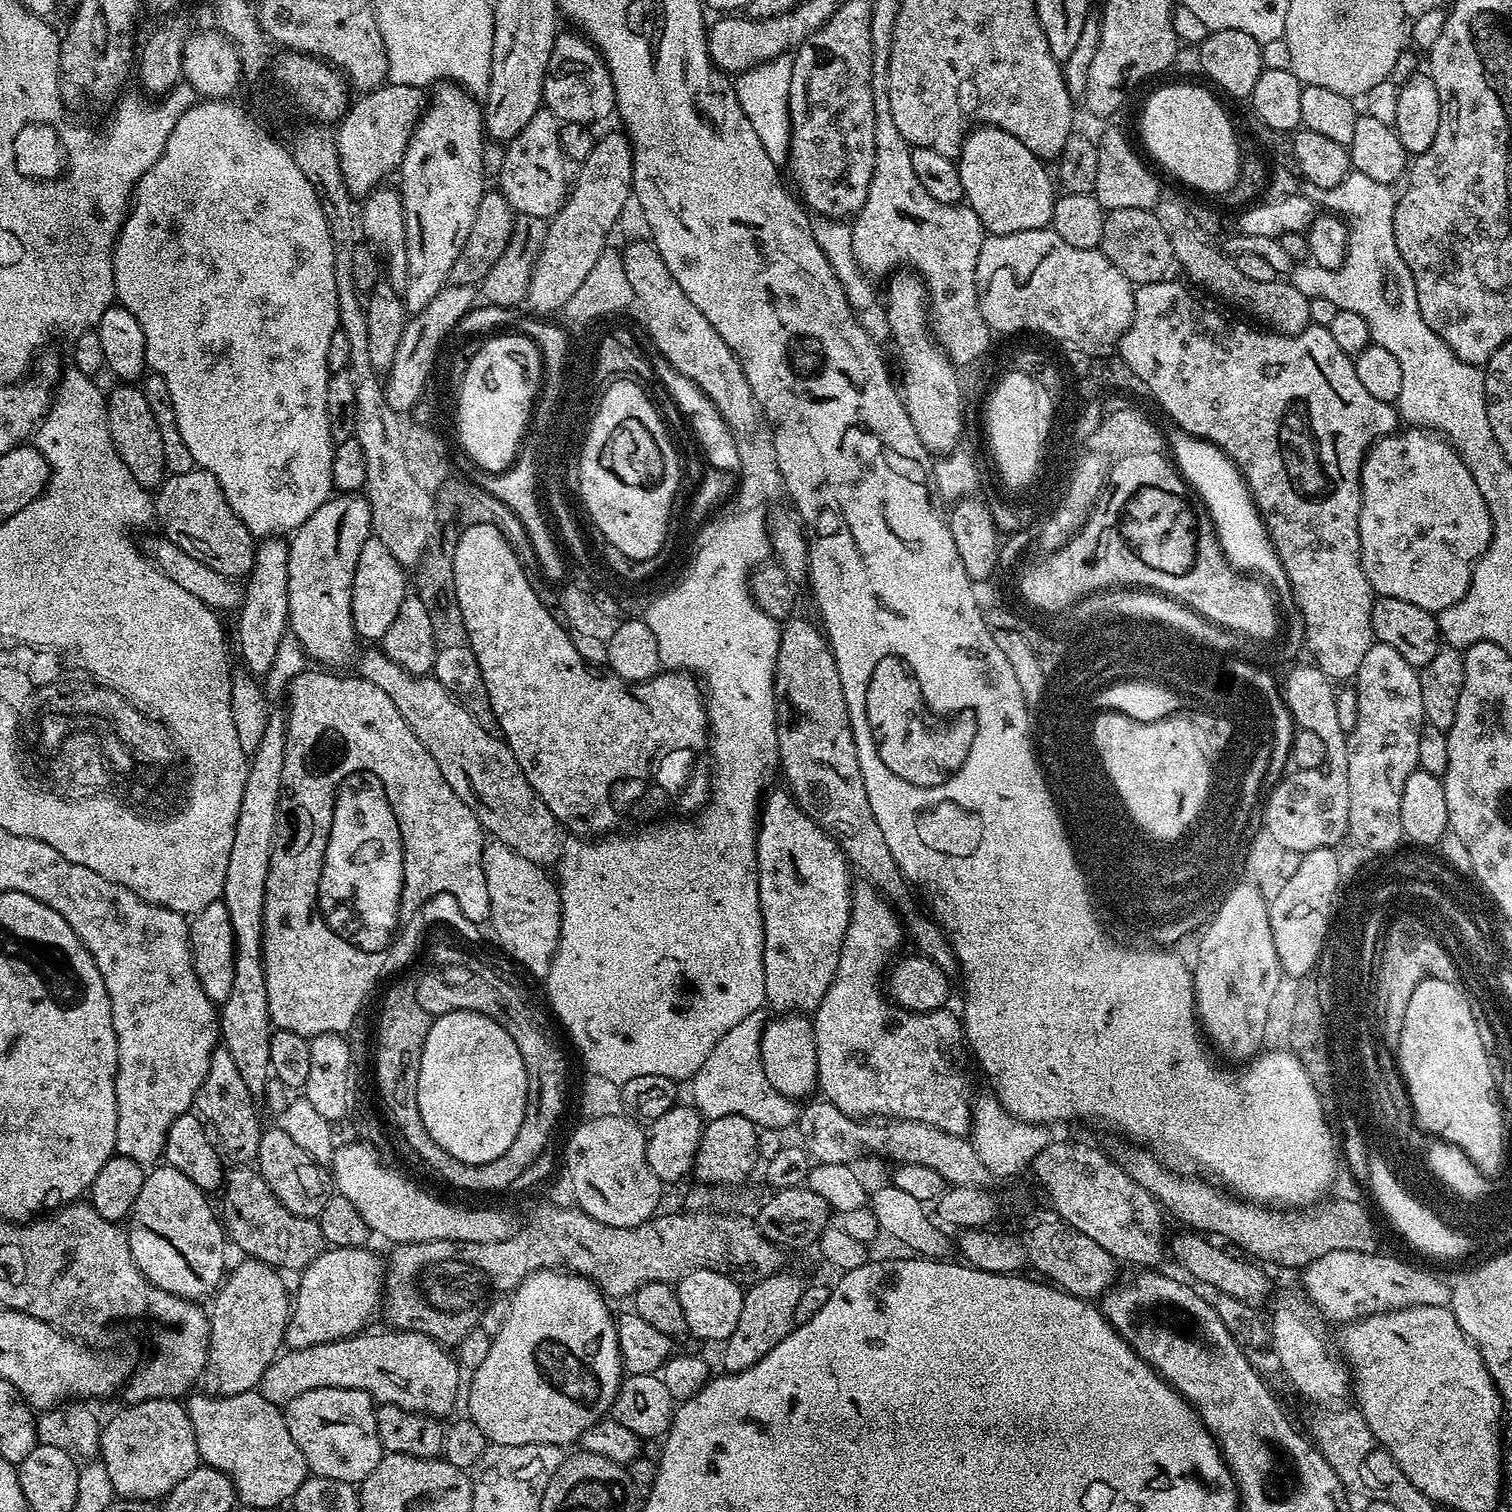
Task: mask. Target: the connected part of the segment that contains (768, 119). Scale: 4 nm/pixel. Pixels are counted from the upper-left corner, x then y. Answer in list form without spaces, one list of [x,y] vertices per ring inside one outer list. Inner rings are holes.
[[[785,54],[768,63],[754,65],[739,73],[734,80],[736,101],[752,129],[758,134],[766,154],[777,162],[787,161],[792,143],[792,123],[788,121],[788,91],[792,73],[792,56]]]

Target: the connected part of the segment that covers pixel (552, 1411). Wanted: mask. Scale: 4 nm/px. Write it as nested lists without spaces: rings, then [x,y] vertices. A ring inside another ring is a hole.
[[[544,1268],[540,1272],[531,1272],[516,1291],[511,1293],[510,1303],[512,1309],[506,1324],[502,1330],[492,1337],[490,1354],[486,1354],[486,1362],[478,1366],[471,1373],[472,1385],[468,1388],[468,1412],[467,1415],[483,1430],[484,1435],[494,1444],[558,1444],[561,1446],[575,1445],[580,1439],[580,1435],[590,1426],[597,1424],[599,1420],[605,1419],[609,1415],[614,1398],[620,1389],[620,1382],[625,1375],[624,1365],[620,1362],[620,1343],[616,1333],[616,1320],[614,1312],[608,1309],[609,1301],[605,1293],[601,1292],[591,1279],[579,1274],[573,1274],[568,1270],[557,1270],[554,1268]]]

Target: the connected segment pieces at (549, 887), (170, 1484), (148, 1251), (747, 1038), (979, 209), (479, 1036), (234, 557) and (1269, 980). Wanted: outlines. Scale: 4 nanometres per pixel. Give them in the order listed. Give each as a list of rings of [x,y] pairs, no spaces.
[[[501,840],[484,846],[486,890],[490,890],[491,927],[496,927],[500,944],[521,964],[540,978],[547,977],[552,955],[560,940],[560,890],[555,879],[547,876],[541,865],[522,858]]]
[[[144,1398],[141,1404],[132,1404],[129,1408],[122,1409],[117,1416],[110,1417],[100,1434],[98,1456],[103,1461],[117,1497],[149,1502],[156,1502],[167,1496],[170,1490],[174,1490],[174,1486],[178,1486],[178,1482],[182,1482],[182,1478],[186,1478],[186,1474],[193,1472],[201,1463],[188,1409],[179,1399]]]
[[[167,1166],[155,1168],[153,1167],[145,1175],[142,1190],[132,1207],[132,1215],[126,1221],[130,1254],[140,1273],[155,1288],[166,1290],[182,1300],[203,1301],[203,1296],[211,1297],[219,1289],[226,1276],[226,1267],[224,1268],[225,1229],[217,1213],[216,1216],[212,1213],[212,1208],[208,1205],[209,1197],[190,1177],[179,1172],[177,1168]]]
[[[764,1008],[742,1018],[741,1022],[720,1036],[706,1062],[696,1071],[690,1081],[694,1100],[692,1104],[703,1119],[709,1121],[736,1113],[759,1129],[776,1129],[781,1132],[799,1123],[801,1105],[798,1106],[799,1103],[793,1097],[778,1094],[774,1086],[770,1085],[762,1066],[761,1040],[769,1022],[769,1011]]]
[[[977,127],[968,133],[964,144],[960,147],[958,167],[967,207],[975,210],[989,233],[1005,236],[1015,232],[1038,230],[1051,225],[1052,207],[1056,205],[1057,201],[1057,197],[1052,196],[1053,177],[1050,172],[1050,177],[1048,177],[1048,172],[1044,169],[1047,167],[1042,163],[1040,157],[1034,155],[1030,150],[1026,150],[1026,146],[1022,146],[1022,142],[1018,142],[1018,138],[1006,134],[1001,128]]]
[[[454,1010],[441,1016],[435,1017],[426,1034],[426,1044],[422,1050],[422,1062],[418,1070],[418,1110],[422,1110],[422,1122],[429,1131],[429,1136],[454,1158],[460,1159],[463,1163],[482,1164],[493,1162],[499,1155],[506,1154],[511,1142],[518,1137],[519,1126],[523,1122],[523,1116],[527,1108],[527,1074],[526,1066],[522,1062],[522,1054],[518,1046],[497,1020],[491,1020],[481,1012],[471,1012],[470,1010]]]
[[[195,466],[188,473],[169,475],[159,485],[158,512],[164,515],[163,534],[169,541],[215,571],[240,578],[251,573],[257,541],[240,515],[230,506],[224,487],[213,472]]]
[[[1248,884],[1231,889],[1204,928],[1208,929],[1200,940],[1200,949],[1196,952],[1196,964],[1194,963],[1196,1011],[1205,1037],[1221,1057],[1224,1055],[1232,1060],[1248,1062],[1265,1047],[1264,1035],[1268,1032],[1268,1015],[1272,1012],[1272,999],[1280,988],[1280,980],[1282,981],[1278,950],[1274,950],[1272,925],[1269,905],[1255,892],[1255,887]]]

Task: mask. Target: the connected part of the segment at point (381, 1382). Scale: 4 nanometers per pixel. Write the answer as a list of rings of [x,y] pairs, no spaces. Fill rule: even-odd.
[[[387,1330],[388,1332],[365,1331],[363,1334],[347,1336],[344,1340],[326,1342],[318,1346],[293,1348],[284,1350],[273,1360],[272,1365],[262,1374],[258,1391],[271,1404],[286,1406],[294,1398],[306,1394],[310,1390],[319,1388],[349,1388],[362,1390],[367,1396],[372,1397],[377,1405],[393,1404],[402,1406],[411,1412],[425,1412],[427,1416],[443,1417],[443,1412],[448,1412],[456,1404],[456,1391],[460,1388],[460,1375],[462,1369],[457,1357],[452,1356],[445,1345],[431,1340],[421,1332],[401,1332]]]

